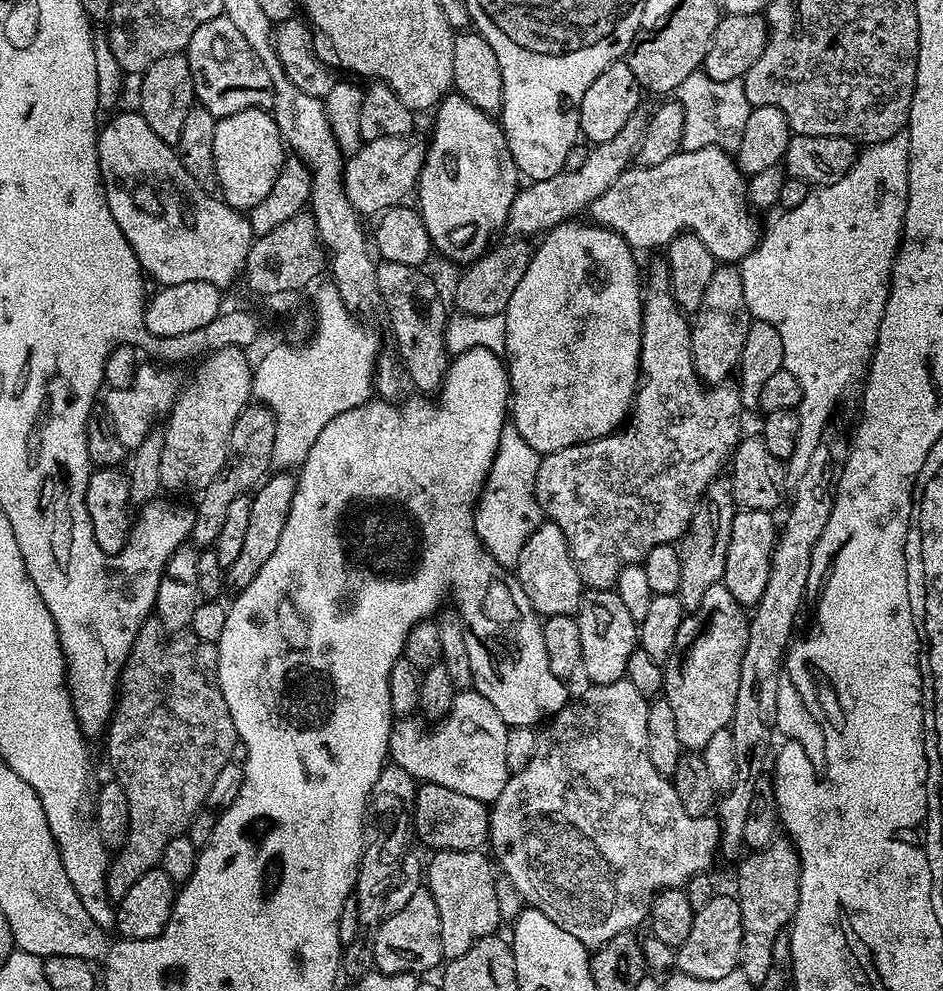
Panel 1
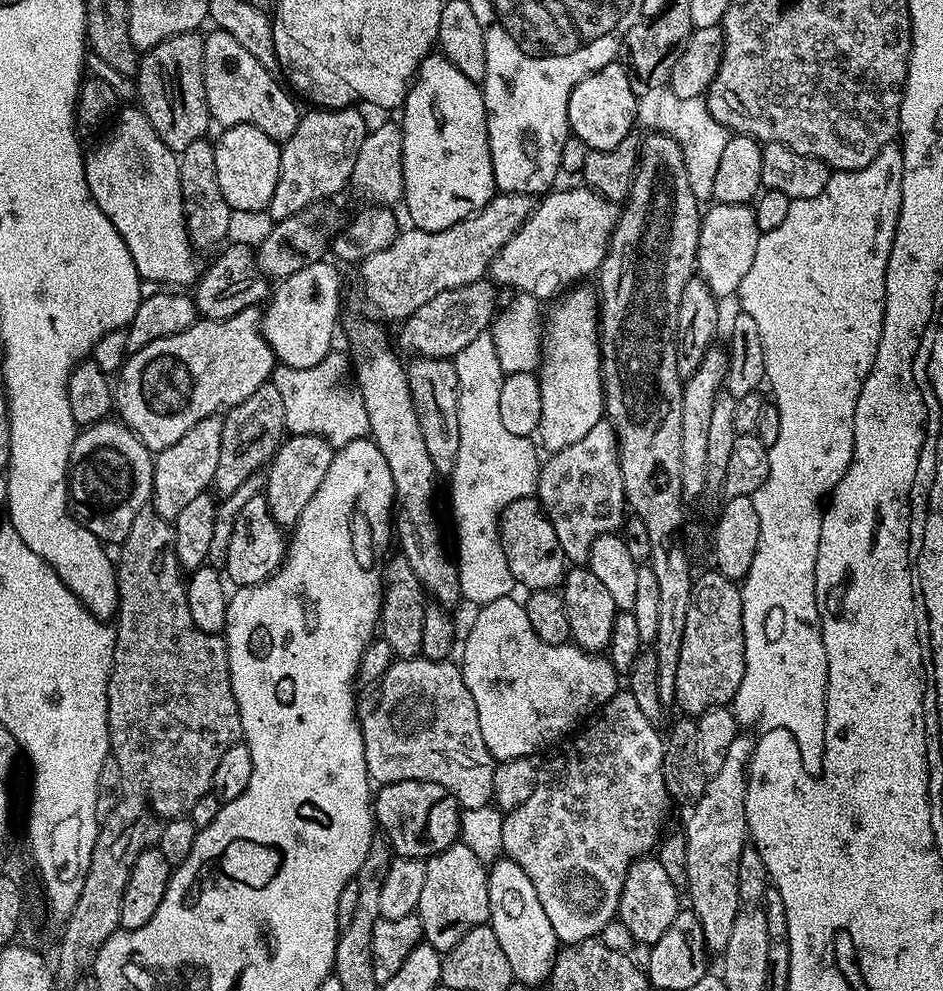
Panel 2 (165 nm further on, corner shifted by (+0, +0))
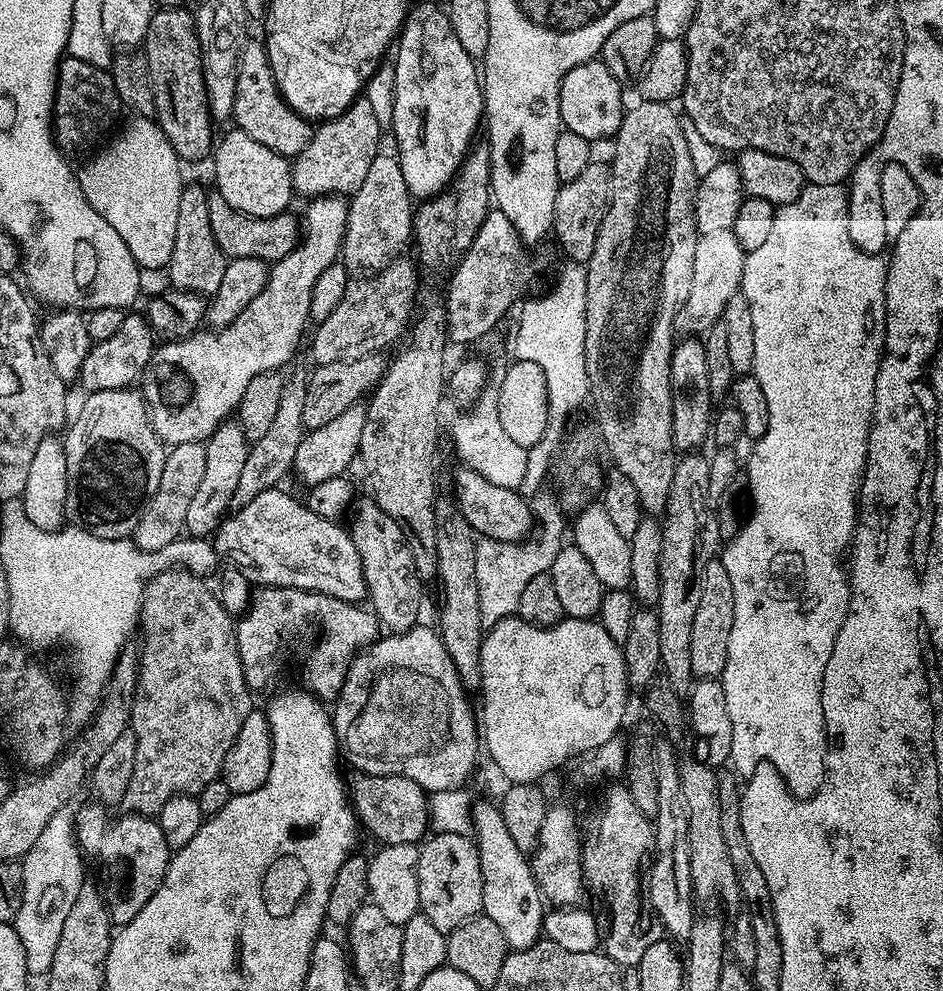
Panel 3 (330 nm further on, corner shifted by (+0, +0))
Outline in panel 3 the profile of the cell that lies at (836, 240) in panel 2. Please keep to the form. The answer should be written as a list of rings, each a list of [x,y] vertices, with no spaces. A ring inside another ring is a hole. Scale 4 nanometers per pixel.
[[[805,183],[802,194],[794,198],[794,202],[781,204],[776,209],[774,226],[767,236],[765,244],[758,246],[758,250],[747,253],[744,258],[744,269],[742,270],[742,282],[740,291],[744,293],[746,302],[750,302],[750,318],[754,322],[754,366],[751,375],[755,376],[758,386],[762,386],[762,394],[766,394],[766,410],[770,410],[770,422],[766,426],[766,434],[762,434],[760,440],[755,441],[752,457],[748,460],[748,488],[752,491],[752,513],[748,516],[748,521],[739,525],[735,536],[731,537],[723,545],[722,559],[726,566],[726,574],[730,574],[730,586],[734,586],[734,626],[730,626],[730,638],[728,639],[728,657],[724,672],[719,676],[719,681],[724,687],[726,694],[726,710],[730,710],[730,726],[734,726],[734,742],[732,743],[732,754],[730,757],[731,767],[737,777],[746,778],[754,774],[754,770],[760,764],[771,764],[775,775],[783,780],[785,789],[791,792],[797,800],[809,800],[820,785],[824,783],[824,758],[828,755],[828,732],[824,728],[824,683],[822,674],[826,674],[826,662],[830,662],[830,654],[834,650],[834,642],[838,638],[838,630],[842,630],[842,622],[848,613],[850,606],[850,586],[848,585],[848,574],[845,565],[840,564],[840,555],[849,551],[852,543],[852,535],[856,532],[856,510],[858,507],[858,497],[860,494],[860,482],[864,478],[864,467],[868,457],[868,435],[872,425],[872,411],[874,410],[874,386],[878,378],[880,369],[880,357],[884,355],[884,283],[888,277],[888,265],[883,255],[872,255],[864,253],[862,249],[856,248],[855,243],[850,238],[850,226],[848,225],[848,193],[844,184],[831,184],[822,186],[821,184]]]

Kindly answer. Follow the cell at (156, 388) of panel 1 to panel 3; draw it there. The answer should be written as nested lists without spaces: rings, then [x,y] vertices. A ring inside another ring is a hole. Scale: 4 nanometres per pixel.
[[[318,196],[307,201],[308,209],[302,215],[302,239],[286,258],[275,261],[268,273],[268,281],[258,294],[230,322],[230,326],[219,330],[197,330],[183,340],[169,340],[161,343],[153,351],[152,361],[142,373],[142,395],[148,407],[148,417],[153,430],[165,445],[171,446],[182,442],[204,442],[214,434],[222,421],[229,419],[239,409],[242,394],[246,386],[263,372],[275,372],[283,369],[283,364],[292,360],[300,339],[304,336],[304,327],[310,323],[311,296],[319,275],[332,264],[337,263],[344,246],[344,231],[348,221],[349,201],[342,196]]]

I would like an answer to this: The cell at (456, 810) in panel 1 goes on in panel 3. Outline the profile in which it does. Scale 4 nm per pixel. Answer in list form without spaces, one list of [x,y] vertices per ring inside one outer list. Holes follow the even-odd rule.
[[[353,771],[346,780],[348,799],[357,821],[373,836],[386,844],[420,844],[430,828],[429,793],[418,782],[405,776],[387,776]]]

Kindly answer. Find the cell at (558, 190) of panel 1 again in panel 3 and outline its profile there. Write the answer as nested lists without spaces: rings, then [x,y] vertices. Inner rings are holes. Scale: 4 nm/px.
[[[404,259],[391,260],[381,272],[349,279],[342,300],[334,312],[315,325],[317,328],[312,336],[312,356],[317,365],[383,353],[383,348],[390,347],[403,332],[405,335],[417,307],[416,291],[420,288],[420,280],[416,277],[415,266]]]

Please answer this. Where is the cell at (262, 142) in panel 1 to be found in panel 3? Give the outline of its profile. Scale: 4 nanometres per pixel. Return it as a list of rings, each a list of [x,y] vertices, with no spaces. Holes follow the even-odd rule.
[[[233,127],[231,131],[226,133],[221,140],[219,137],[215,141],[214,151],[210,157],[212,172],[216,175],[215,191],[220,192],[222,198],[226,198],[226,202],[230,202],[230,206],[234,206],[234,210],[238,210],[242,214],[270,218],[289,211],[290,205],[288,203],[294,200],[292,165],[289,157],[270,150],[270,146],[262,146],[262,142],[250,138],[250,134],[246,134],[241,128]]]

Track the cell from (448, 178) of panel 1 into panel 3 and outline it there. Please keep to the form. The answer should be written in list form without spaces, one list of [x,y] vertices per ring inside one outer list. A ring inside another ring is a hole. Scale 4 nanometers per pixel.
[[[413,3],[408,10],[408,16],[404,20],[404,26],[400,30],[398,39],[394,44],[394,52],[396,48],[396,60],[394,59],[394,67],[396,69],[396,77],[394,78],[394,118],[390,135],[396,139],[395,155],[402,166],[402,178],[406,178],[406,186],[410,190],[410,194],[417,200],[426,200],[430,196],[436,196],[439,192],[451,184],[456,176],[456,171],[463,164],[465,156],[468,154],[470,147],[473,145],[474,132],[480,127],[482,117],[484,115],[484,89],[482,87],[482,76],[478,71],[477,61],[470,55],[466,54],[466,50],[462,47],[462,42],[458,42],[458,37],[454,35],[454,30],[448,21],[448,13],[443,7],[440,8],[436,4],[416,4]]]

